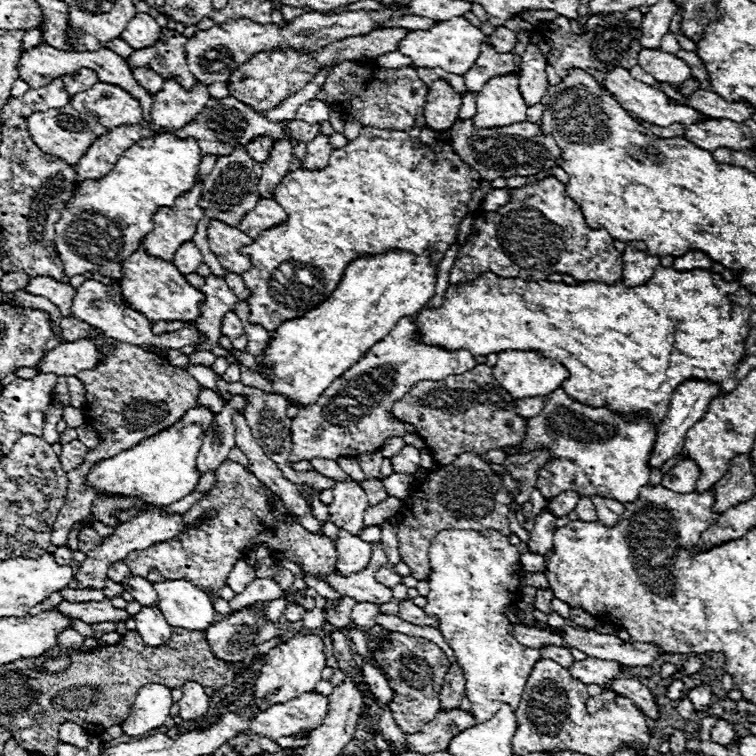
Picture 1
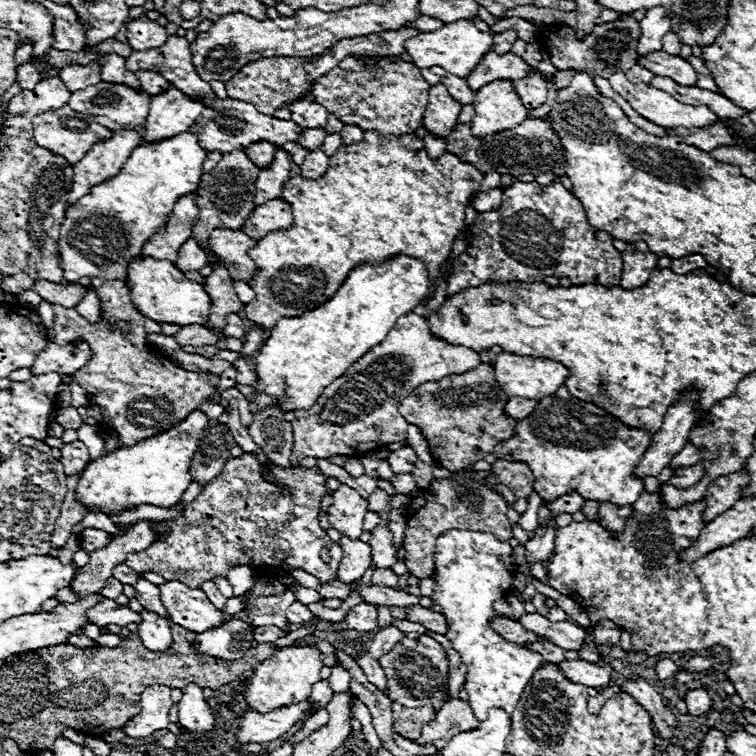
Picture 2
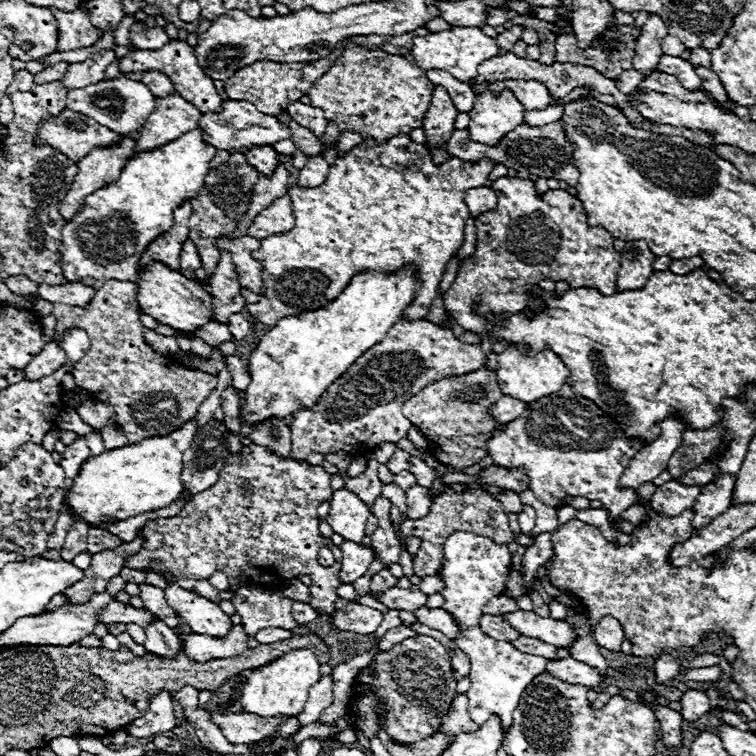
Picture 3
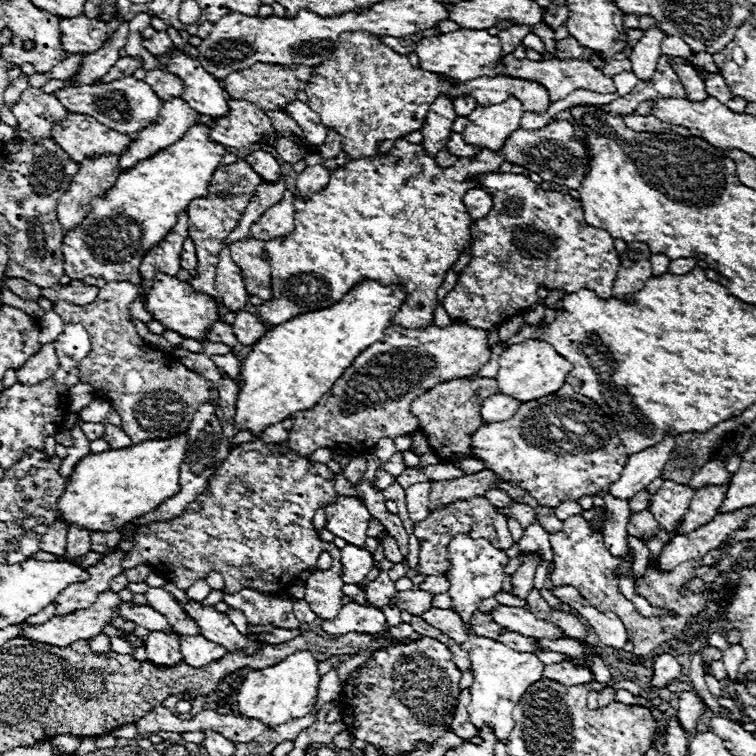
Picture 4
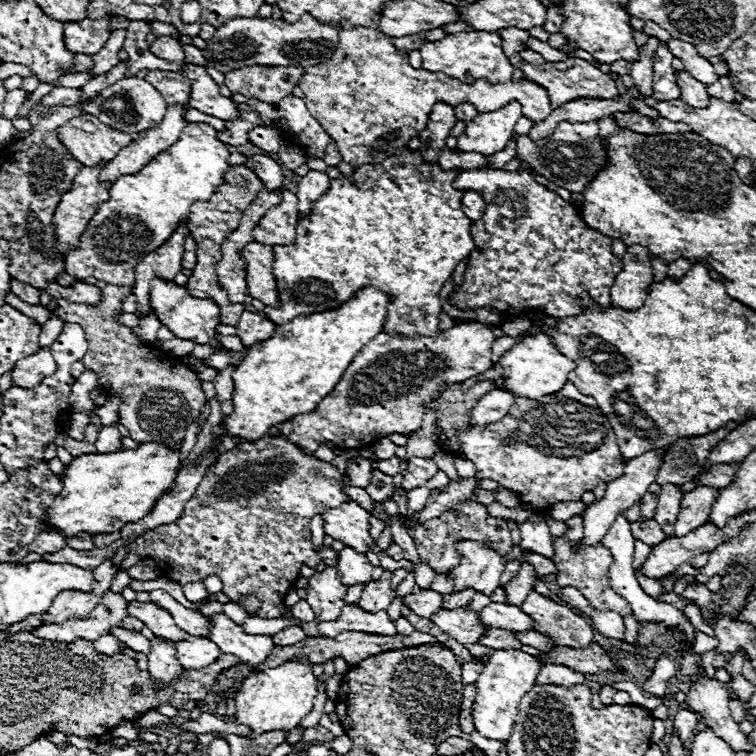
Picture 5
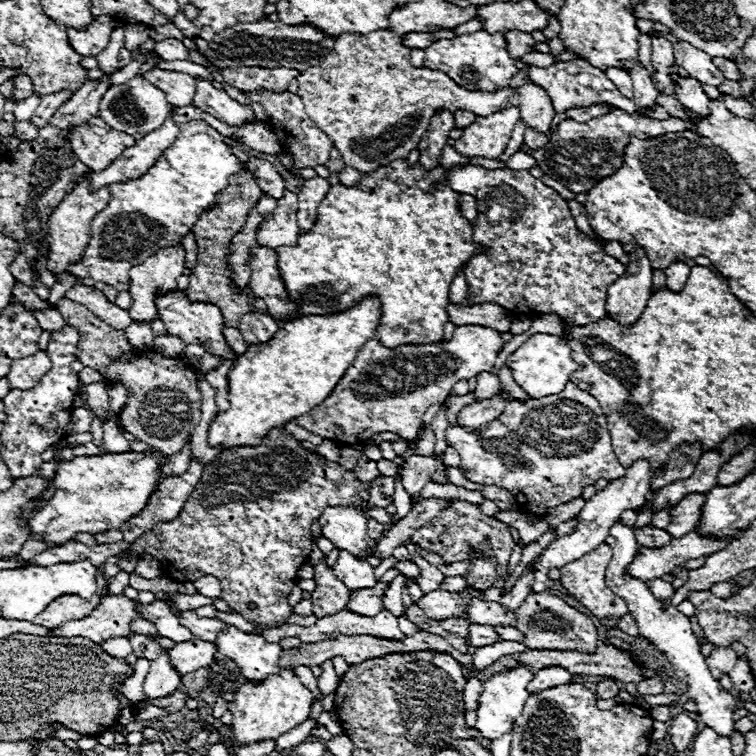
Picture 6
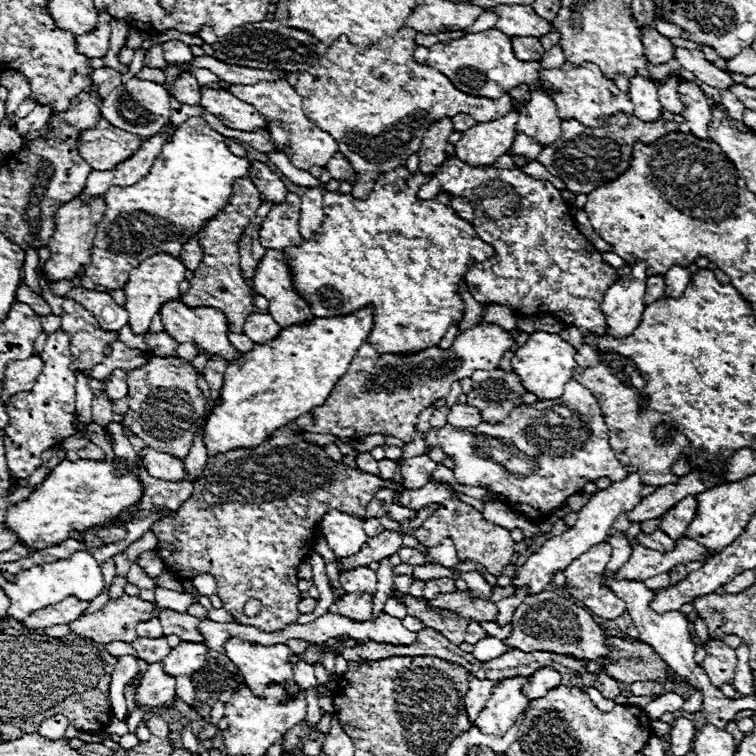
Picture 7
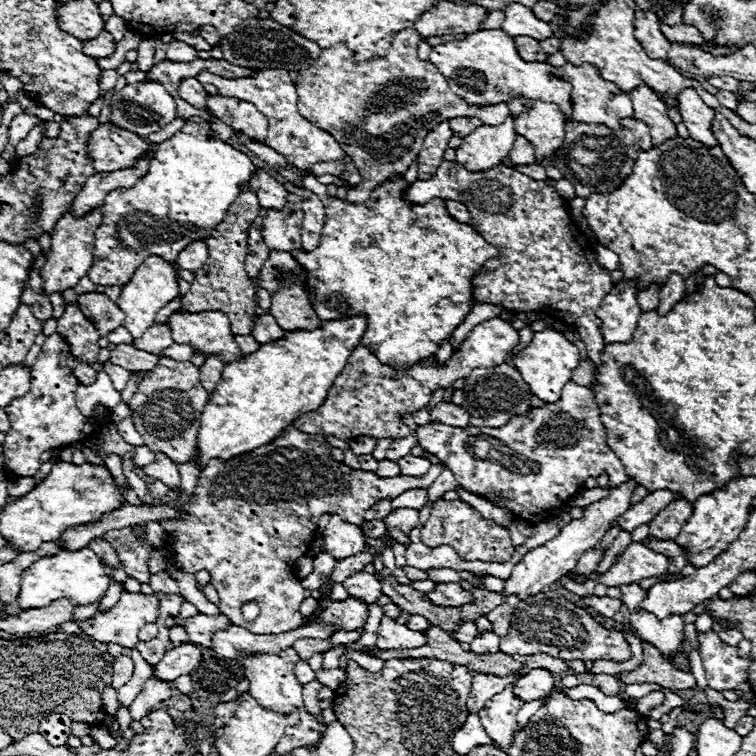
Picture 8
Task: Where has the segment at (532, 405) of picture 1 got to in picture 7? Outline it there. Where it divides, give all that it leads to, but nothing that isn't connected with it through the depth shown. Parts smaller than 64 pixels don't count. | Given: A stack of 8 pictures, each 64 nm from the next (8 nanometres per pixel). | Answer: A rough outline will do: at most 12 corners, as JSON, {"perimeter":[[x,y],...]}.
{"perimeter":[[454,404],[448,424],[456,428],[476,428],[482,424],[478,408]]}

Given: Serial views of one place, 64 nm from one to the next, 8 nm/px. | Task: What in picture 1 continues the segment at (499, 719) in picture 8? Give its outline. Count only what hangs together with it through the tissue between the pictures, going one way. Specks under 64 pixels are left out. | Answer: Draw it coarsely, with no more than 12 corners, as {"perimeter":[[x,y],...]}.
{"perimeter":[[508,536],[432,538],[424,612],[456,654],[478,722],[516,708],[540,652],[508,632]]}

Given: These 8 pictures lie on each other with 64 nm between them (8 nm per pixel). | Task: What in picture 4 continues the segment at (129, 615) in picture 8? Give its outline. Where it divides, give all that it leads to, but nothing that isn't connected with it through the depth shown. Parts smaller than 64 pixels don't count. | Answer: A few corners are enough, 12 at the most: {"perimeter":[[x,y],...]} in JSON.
{"perimeter":[[108,590],[92,608],[26,626],[20,636],[52,646],[98,636],[122,604]]}

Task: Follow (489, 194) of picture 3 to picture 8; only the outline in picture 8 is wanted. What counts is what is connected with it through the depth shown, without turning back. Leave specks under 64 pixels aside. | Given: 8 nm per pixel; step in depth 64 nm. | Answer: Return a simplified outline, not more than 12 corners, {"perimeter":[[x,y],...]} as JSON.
{"perimeter":[[448,200],[446,208],[458,222],[470,222],[470,212],[462,202]]}

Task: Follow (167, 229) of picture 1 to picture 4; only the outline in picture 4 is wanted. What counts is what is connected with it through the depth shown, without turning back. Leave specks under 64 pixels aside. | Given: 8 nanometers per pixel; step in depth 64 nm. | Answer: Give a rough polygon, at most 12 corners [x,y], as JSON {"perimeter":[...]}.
{"perimeter":[[188,212],[140,264],[142,294],[156,270],[176,276],[188,238]]}

